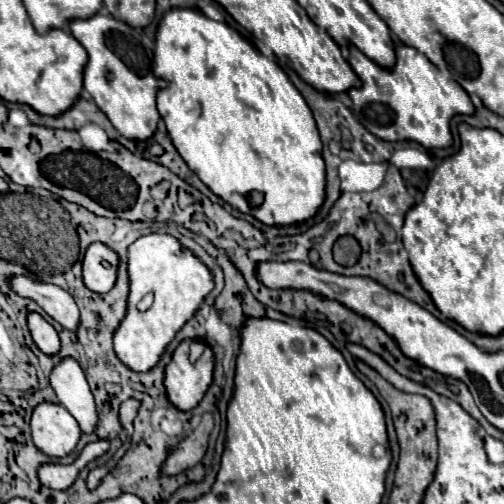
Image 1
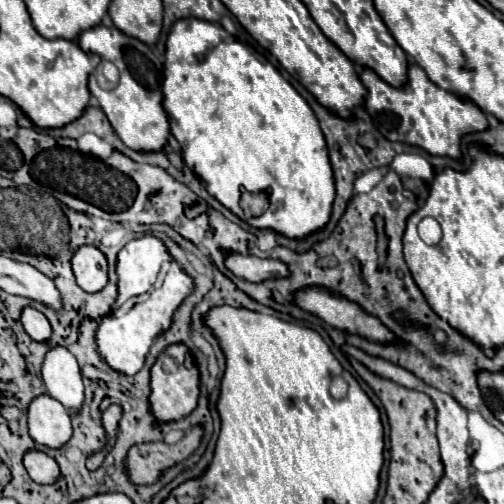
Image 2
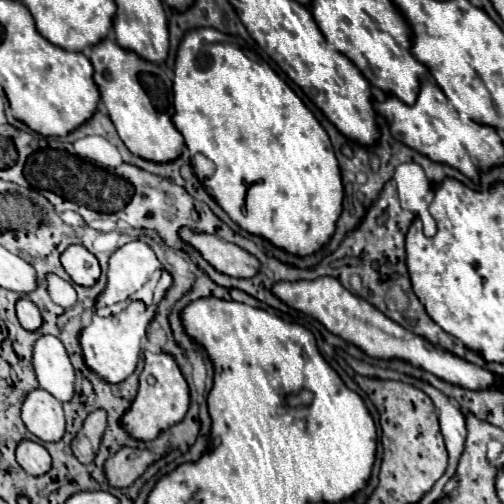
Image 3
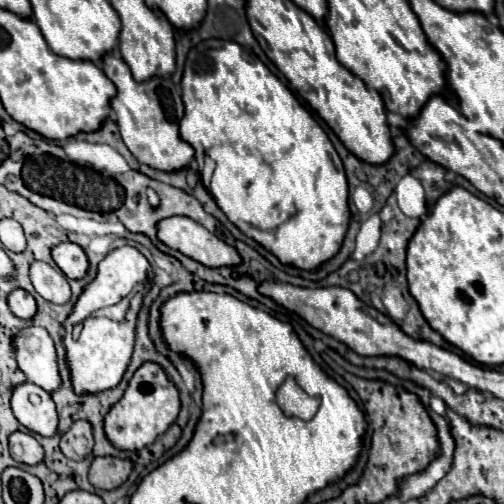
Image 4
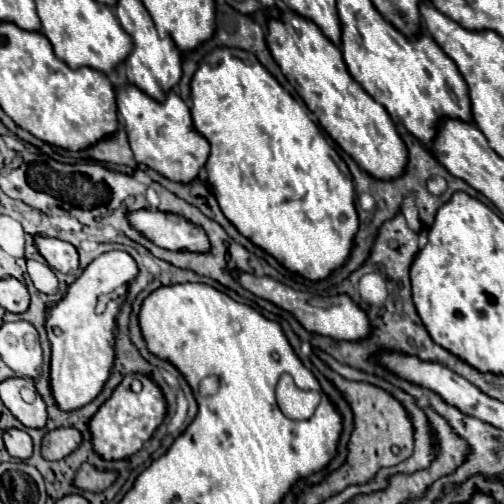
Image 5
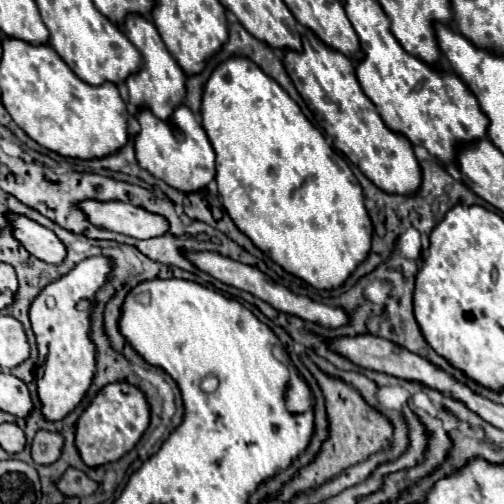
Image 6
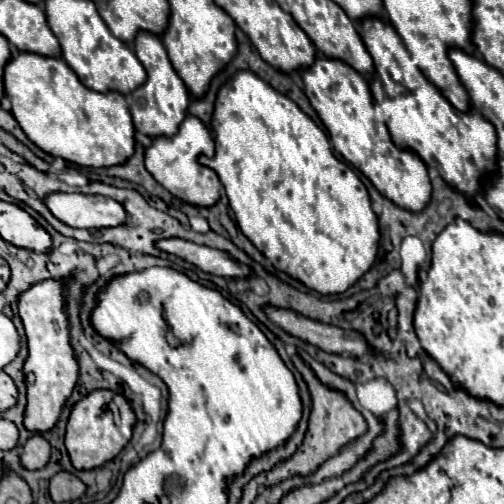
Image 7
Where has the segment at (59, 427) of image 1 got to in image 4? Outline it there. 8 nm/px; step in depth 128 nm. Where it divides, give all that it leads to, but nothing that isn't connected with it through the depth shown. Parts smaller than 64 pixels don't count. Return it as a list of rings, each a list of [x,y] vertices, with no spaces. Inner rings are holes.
[[[32,382],[18,384],[12,390],[10,406],[14,410],[16,420],[26,426],[30,432],[40,436],[54,436],[58,428],[58,414],[56,406],[48,392],[36,388]]]

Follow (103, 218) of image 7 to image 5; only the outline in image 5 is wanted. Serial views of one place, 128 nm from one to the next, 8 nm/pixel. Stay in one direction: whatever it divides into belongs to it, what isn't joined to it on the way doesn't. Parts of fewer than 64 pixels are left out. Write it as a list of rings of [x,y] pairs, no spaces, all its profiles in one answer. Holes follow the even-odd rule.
[[[148,208],[136,210],[128,212],[128,224],[132,224],[132,228],[136,228],[144,238],[154,242],[156,246],[168,250],[190,250],[190,252],[210,250],[210,242],[204,230],[176,214],[166,214]]]

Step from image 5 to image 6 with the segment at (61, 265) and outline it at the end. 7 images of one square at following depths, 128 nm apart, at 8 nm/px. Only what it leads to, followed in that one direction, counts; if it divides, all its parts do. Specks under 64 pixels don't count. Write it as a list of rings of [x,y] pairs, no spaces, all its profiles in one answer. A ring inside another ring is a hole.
[[[8,214],[6,218],[12,226],[12,236],[32,256],[36,256],[48,264],[60,264],[64,260],[66,248],[50,228],[44,228],[38,222],[30,220],[26,216],[20,216],[20,214]]]

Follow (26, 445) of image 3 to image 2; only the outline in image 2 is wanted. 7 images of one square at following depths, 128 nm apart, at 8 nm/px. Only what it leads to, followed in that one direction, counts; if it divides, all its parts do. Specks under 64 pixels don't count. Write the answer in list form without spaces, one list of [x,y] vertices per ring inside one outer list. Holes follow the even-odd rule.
[[[28,450],[24,454],[24,468],[28,470],[30,478],[38,484],[52,484],[60,476],[58,464],[40,450]]]

